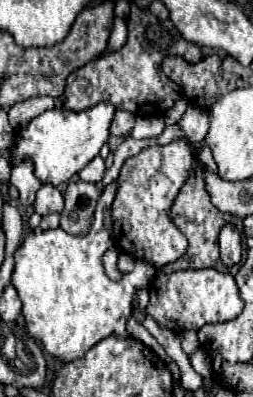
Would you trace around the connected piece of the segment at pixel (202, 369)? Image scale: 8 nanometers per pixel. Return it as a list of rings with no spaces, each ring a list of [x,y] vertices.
[[[197,349],[195,355],[191,357],[191,367],[193,367],[199,375],[209,377],[209,375],[211,375],[211,359],[209,359],[209,355],[207,355],[203,349]]]

